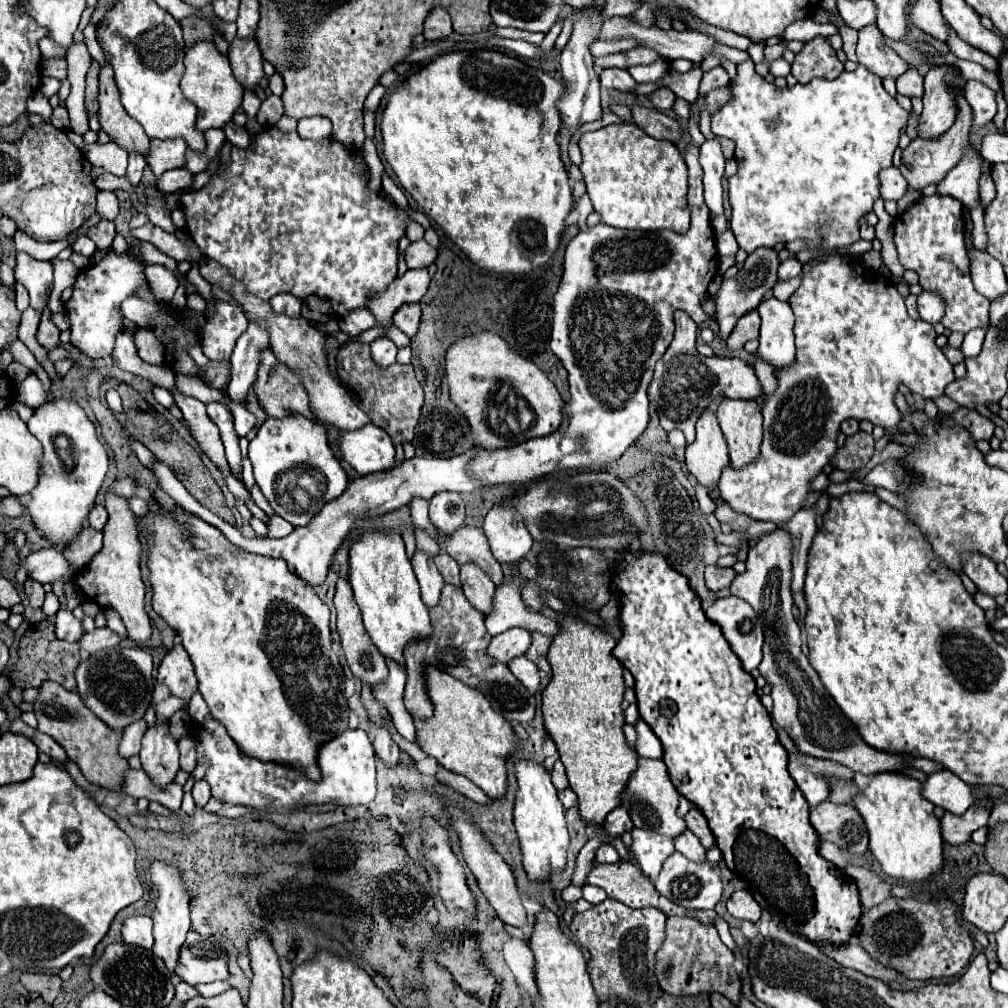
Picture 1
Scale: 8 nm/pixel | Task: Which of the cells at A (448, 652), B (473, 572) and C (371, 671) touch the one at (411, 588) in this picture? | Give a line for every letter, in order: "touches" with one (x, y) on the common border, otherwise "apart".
A: touches (420, 639)
B: apart
C: touches (362, 622)

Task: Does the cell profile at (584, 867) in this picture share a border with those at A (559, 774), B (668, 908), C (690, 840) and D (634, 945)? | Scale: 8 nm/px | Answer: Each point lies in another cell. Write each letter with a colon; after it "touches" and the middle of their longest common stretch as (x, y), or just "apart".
A: apart
B: touches (589, 871)
C: apart
D: apart

